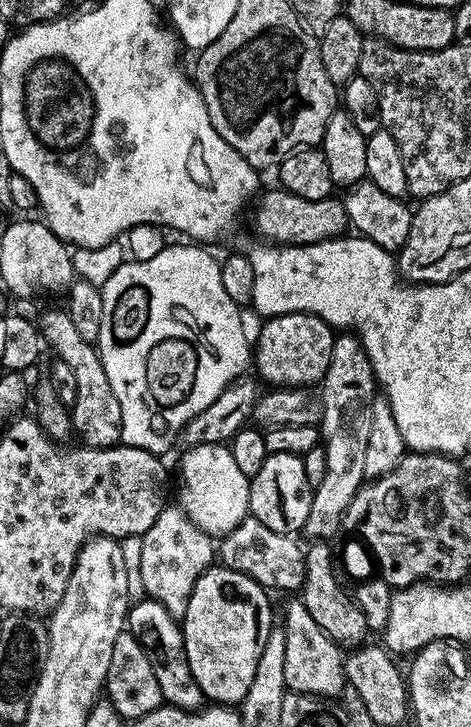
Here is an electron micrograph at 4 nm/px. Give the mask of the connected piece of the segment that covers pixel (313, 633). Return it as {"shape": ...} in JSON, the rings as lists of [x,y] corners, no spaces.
{"shape":[[[296,598],[289,602],[286,629],[288,649],[285,662],[285,686],[287,691],[325,698],[343,697],[346,681],[344,678],[345,657],[342,655],[341,645],[330,639],[324,633],[324,628],[318,626],[314,618],[310,618],[310,610],[306,610],[303,599]]]}

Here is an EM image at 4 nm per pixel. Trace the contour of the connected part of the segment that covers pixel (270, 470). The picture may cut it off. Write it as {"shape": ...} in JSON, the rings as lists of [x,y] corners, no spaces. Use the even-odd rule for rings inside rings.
{"shape":[[[270,454],[266,462],[262,462],[262,470],[258,470],[258,474],[254,474],[250,479],[250,516],[278,534],[299,533],[306,518],[310,518],[310,502],[314,491],[310,482],[306,482],[304,457],[294,454]]]}

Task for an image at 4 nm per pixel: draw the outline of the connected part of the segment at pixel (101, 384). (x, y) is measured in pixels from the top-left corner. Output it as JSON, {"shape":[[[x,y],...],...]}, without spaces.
{"shape":[[[45,307],[38,317],[38,327],[45,345],[56,351],[55,359],[70,366],[71,372],[74,373],[78,394],[70,406],[70,415],[72,431],[77,437],[80,435],[79,443],[85,448],[117,447],[124,431],[124,411],[122,406],[118,406],[118,394],[110,390],[110,378],[100,361],[97,345],[78,334],[74,322],[70,322],[70,314],[63,307]]]}

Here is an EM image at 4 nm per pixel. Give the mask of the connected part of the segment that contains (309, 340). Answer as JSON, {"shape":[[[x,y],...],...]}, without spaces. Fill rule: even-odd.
{"shape":[[[291,312],[290,314],[282,314],[281,316],[270,316],[263,321],[264,325],[260,328],[260,337],[255,337],[254,340],[254,368],[260,371],[259,379],[265,380],[268,386],[275,386],[278,388],[312,388],[313,386],[319,385],[323,381],[326,370],[330,370],[330,352],[334,350],[334,342],[336,341],[336,336],[334,335],[334,329],[332,325],[328,324],[322,318],[317,316],[312,316],[308,312]]]}

